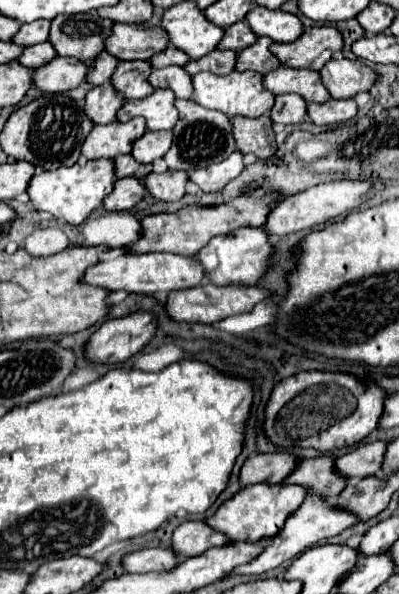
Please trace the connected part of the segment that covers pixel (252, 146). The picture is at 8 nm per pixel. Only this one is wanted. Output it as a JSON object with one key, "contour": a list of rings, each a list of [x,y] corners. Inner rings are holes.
{"contour":[[[232,117],[232,135],[240,153],[254,153],[258,159],[268,159],[276,151],[270,117]]]}

